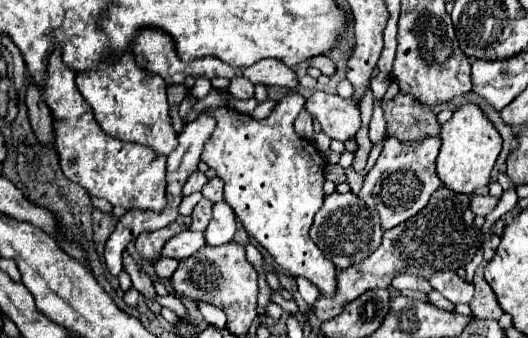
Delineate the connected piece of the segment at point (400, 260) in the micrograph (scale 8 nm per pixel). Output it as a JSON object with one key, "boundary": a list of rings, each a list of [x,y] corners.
{"boundary":[[[439,188],[429,204],[415,214],[411,220],[383,232],[381,246],[363,262],[349,266],[341,274],[337,274],[337,292],[333,298],[319,296],[315,302],[315,314],[321,322],[335,318],[343,312],[343,308],[373,288],[389,288],[391,280],[397,274],[415,274],[423,278],[431,278],[443,270],[459,270],[465,268],[475,256],[477,248],[483,242],[483,234],[473,226],[473,212],[469,210],[469,196],[453,194],[449,188]]]}

